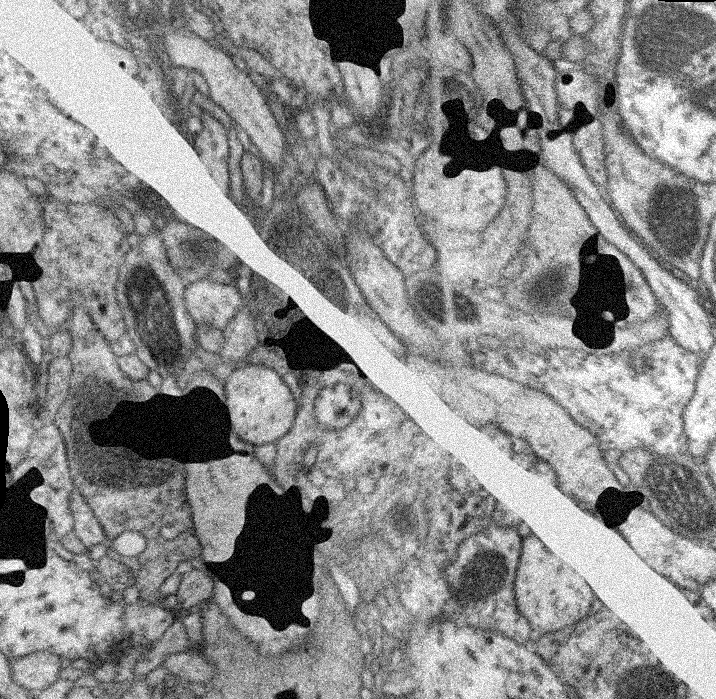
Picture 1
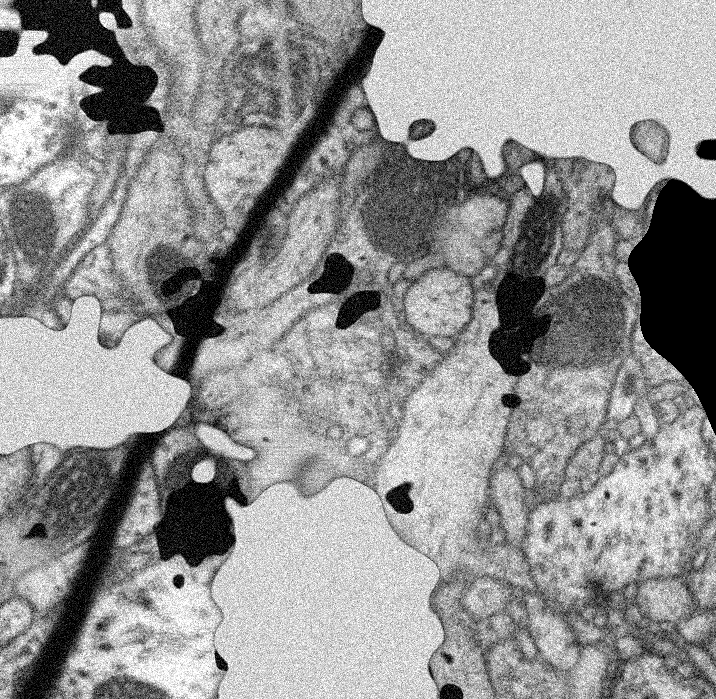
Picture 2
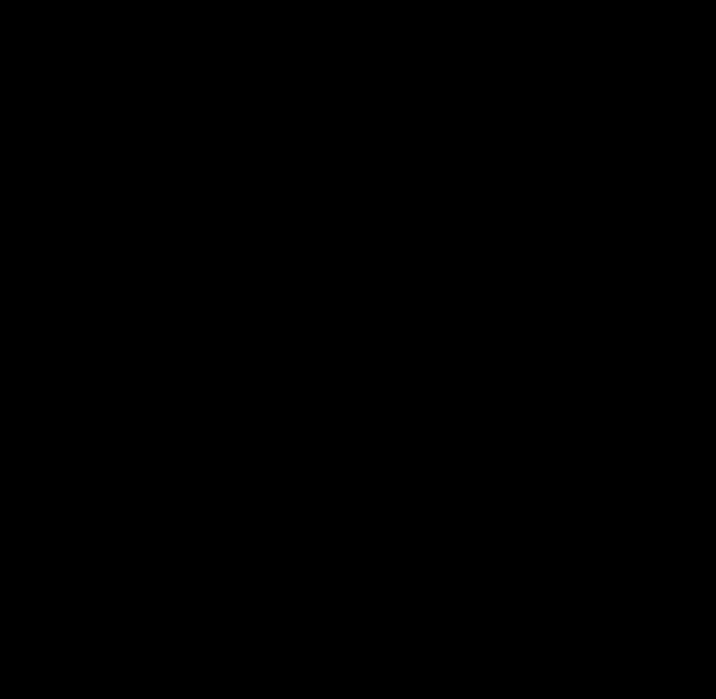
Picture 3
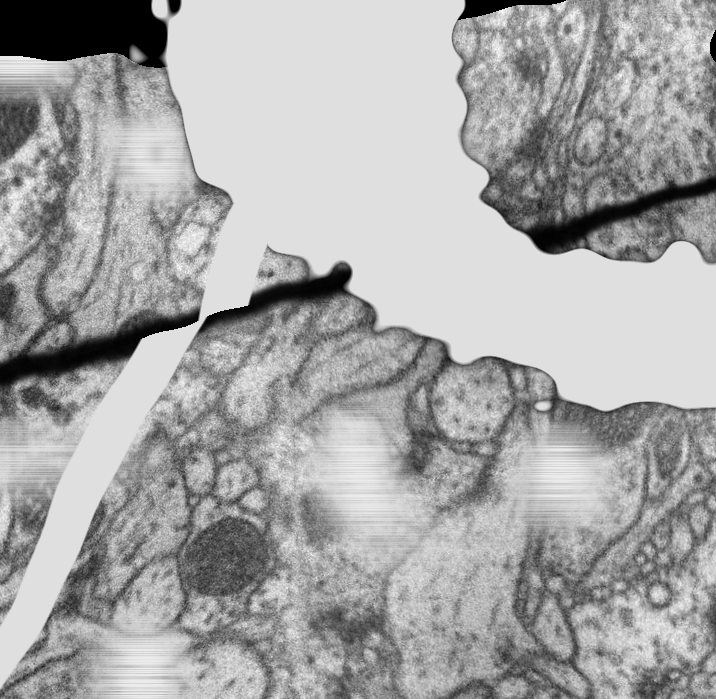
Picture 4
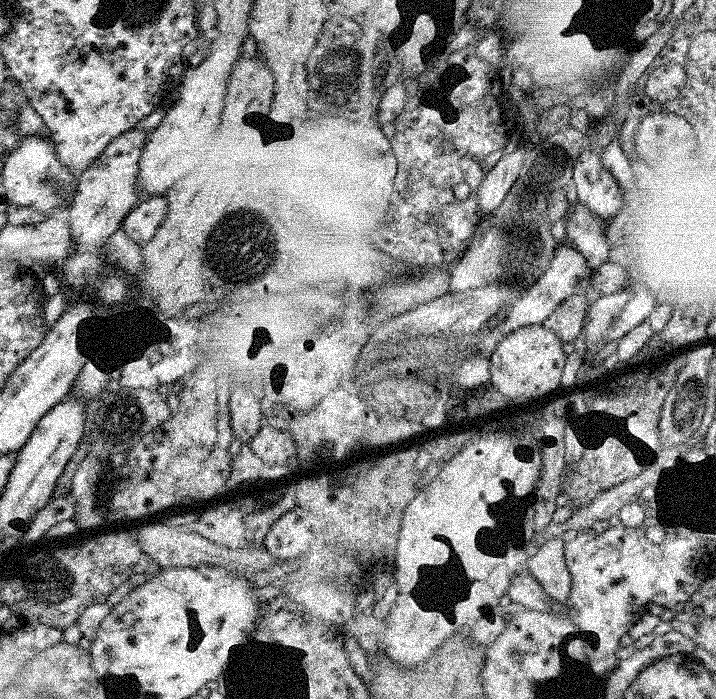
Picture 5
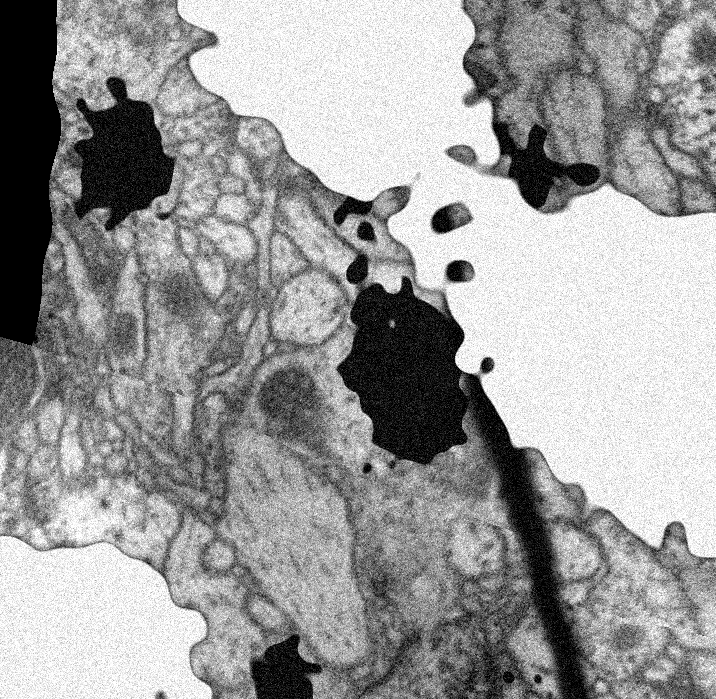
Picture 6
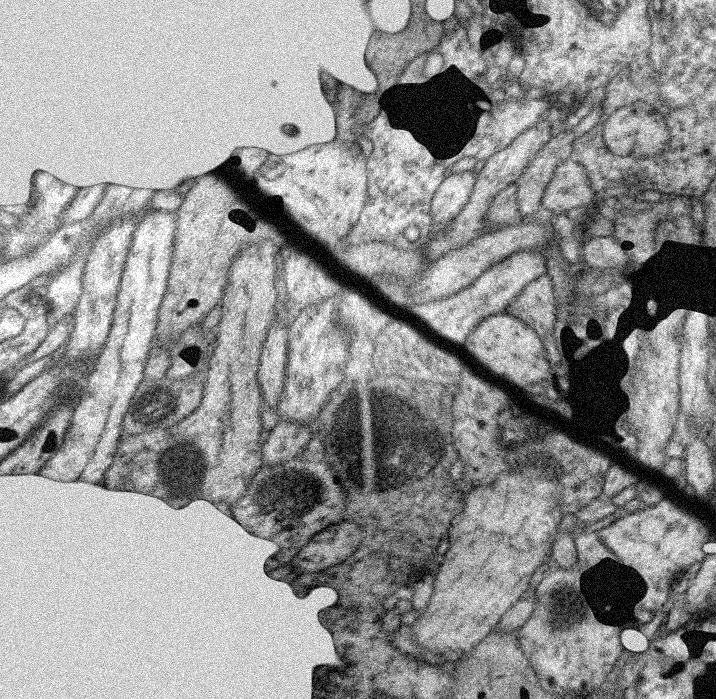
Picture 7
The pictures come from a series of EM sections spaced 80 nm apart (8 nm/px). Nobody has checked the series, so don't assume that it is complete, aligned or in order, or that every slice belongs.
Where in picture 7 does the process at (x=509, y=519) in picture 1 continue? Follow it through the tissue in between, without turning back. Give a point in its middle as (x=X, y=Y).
(x=272, y=363)

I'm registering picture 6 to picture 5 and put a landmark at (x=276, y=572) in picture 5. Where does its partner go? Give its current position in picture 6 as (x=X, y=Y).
(x=476, y=584)

